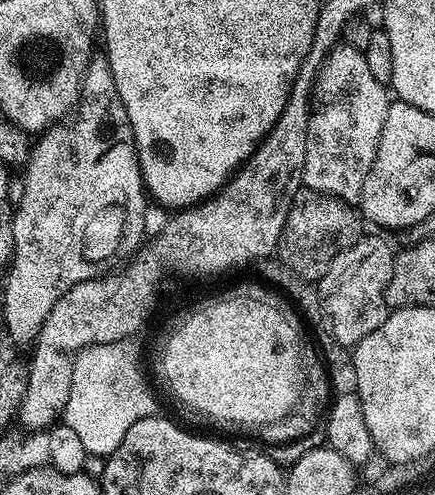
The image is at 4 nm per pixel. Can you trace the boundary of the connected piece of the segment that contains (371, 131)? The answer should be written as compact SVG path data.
M349 45L335 47L318 75L312 96L304 149L303 184L311 191L331 195L351 205L357 204L362 197L364 181L368 181L372 161L376 161L384 117L388 117L391 102L387 84L378 83L376 77L372 77L363 52Z

